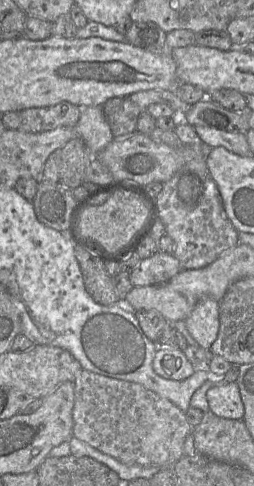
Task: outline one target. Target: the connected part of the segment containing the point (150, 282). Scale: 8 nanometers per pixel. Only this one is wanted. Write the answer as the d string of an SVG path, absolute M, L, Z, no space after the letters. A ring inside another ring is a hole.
M158 251L141 260L130 272L130 280L137 287L159 285L169 281L180 271L181 263L173 254Z

